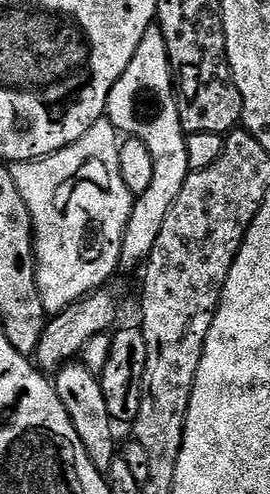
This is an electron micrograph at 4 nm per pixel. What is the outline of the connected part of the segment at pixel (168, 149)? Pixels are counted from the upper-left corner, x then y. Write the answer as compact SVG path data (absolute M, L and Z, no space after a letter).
M159 27L148 29L146 35L142 35L142 43L138 43L138 51L134 51L134 59L130 59L130 67L126 67L118 83L114 83L106 120L116 128L117 133L146 143L150 159L154 159L154 180L148 190L142 191L133 200L130 219L122 235L120 269L139 270L154 251L154 243L162 232L162 222L166 220L170 207L174 207L174 199L182 195L182 183L186 183L190 172L190 159L186 156L188 134L184 132L178 115L172 64L168 58L166 39Z

